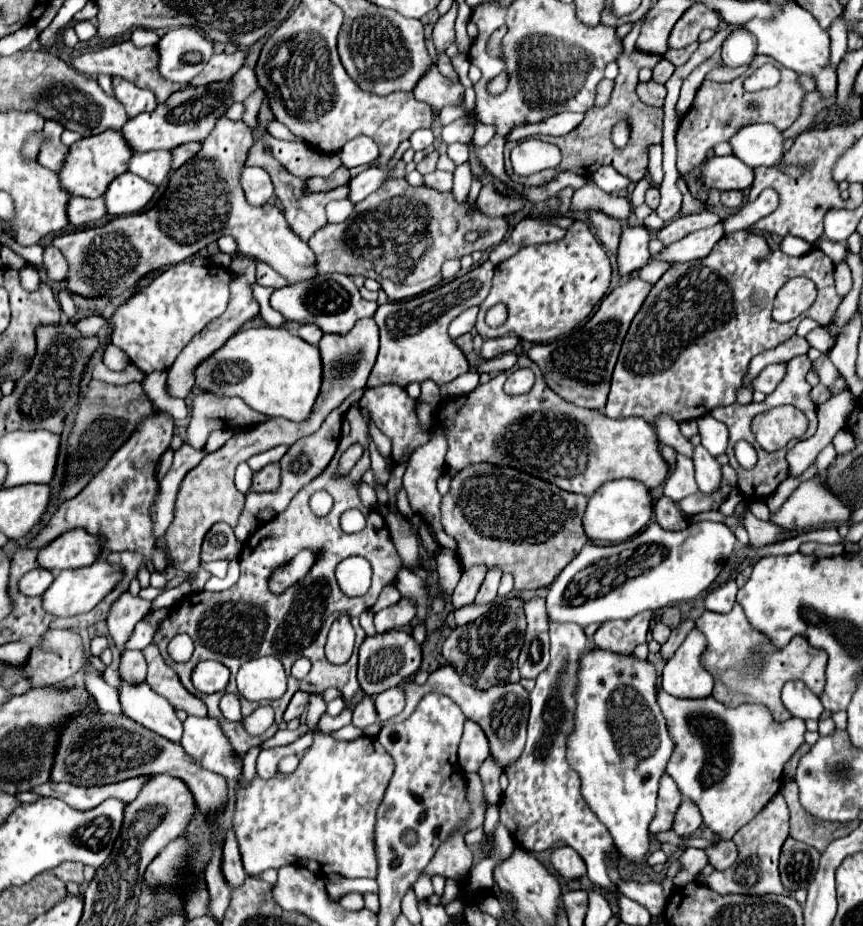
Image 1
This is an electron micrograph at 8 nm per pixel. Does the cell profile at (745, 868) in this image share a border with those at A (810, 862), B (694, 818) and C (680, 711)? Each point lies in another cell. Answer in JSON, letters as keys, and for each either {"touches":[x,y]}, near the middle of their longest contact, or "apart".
{"A":{"touches":[778,868]},"B":"apart","C":{"touches":[756,814]}}

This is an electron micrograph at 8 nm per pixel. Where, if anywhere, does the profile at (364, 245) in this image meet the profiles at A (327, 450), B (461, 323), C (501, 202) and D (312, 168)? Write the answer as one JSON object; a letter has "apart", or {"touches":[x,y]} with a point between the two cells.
{"A":"apart","B":"apart","C":{"touches":[487,215]},"D":"apart"}

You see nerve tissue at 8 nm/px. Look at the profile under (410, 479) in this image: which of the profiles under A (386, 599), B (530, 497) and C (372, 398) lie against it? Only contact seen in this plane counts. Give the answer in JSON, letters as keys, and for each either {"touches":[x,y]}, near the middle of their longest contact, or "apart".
{"A":"apart","B":{"touches":[442,526]},"C":{"touches":[421,445]}}

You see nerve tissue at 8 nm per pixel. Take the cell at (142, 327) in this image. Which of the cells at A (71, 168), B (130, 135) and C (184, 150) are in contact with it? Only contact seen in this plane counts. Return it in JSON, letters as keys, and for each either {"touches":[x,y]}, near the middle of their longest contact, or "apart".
{"A":"apart","B":"apart","C":"apart"}

